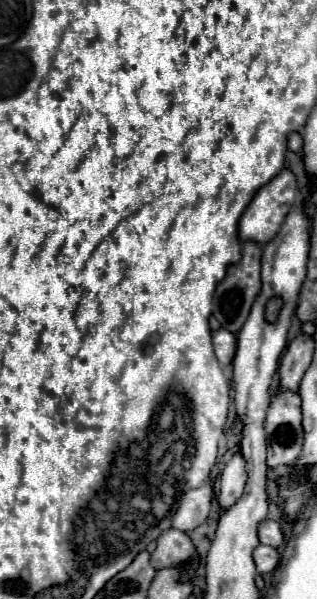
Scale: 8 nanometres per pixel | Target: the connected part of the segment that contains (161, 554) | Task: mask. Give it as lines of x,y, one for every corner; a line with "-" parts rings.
177,529
163,531
157,539
157,549
151,553
151,565
155,569
161,569
161,567
185,563
187,559
193,559
193,569
195,569
195,563
199,561
199,557
187,533

